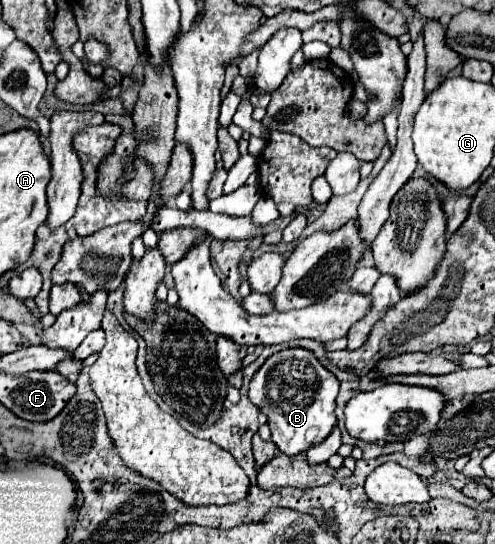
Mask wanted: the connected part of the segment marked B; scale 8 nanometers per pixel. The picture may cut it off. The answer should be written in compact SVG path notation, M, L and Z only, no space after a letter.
M288 348L270 356L250 382L250 402L262 410L272 430L272 442L282 454L296 456L320 444L336 426L334 400L340 382L326 370L318 358L304 348Z

